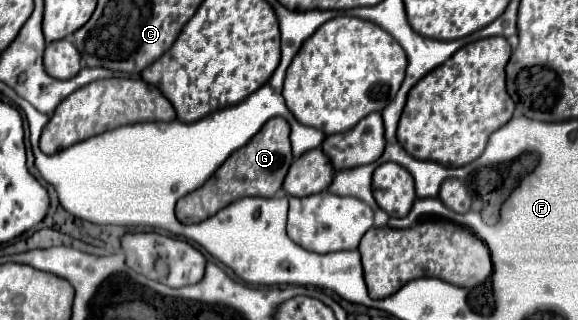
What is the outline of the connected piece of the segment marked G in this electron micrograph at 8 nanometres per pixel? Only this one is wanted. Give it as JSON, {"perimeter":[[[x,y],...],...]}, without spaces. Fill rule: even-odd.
{"perimeter":[[[273,117],[261,127],[261,131],[245,147],[237,149],[203,187],[177,201],[177,209],[175,209],[177,219],[181,223],[199,223],[241,197],[251,197],[251,195],[273,197],[281,189],[285,171],[289,169],[291,161],[293,155],[289,143],[289,123],[281,117]]]}

